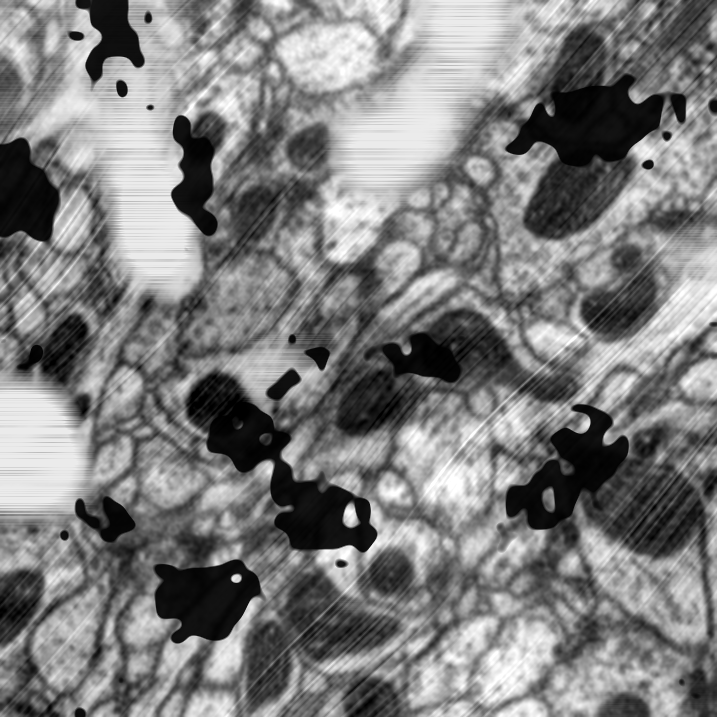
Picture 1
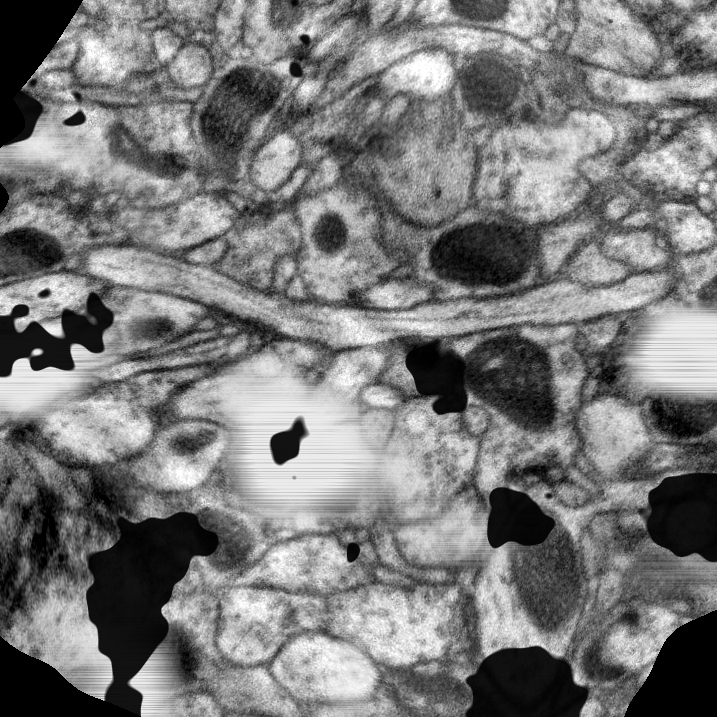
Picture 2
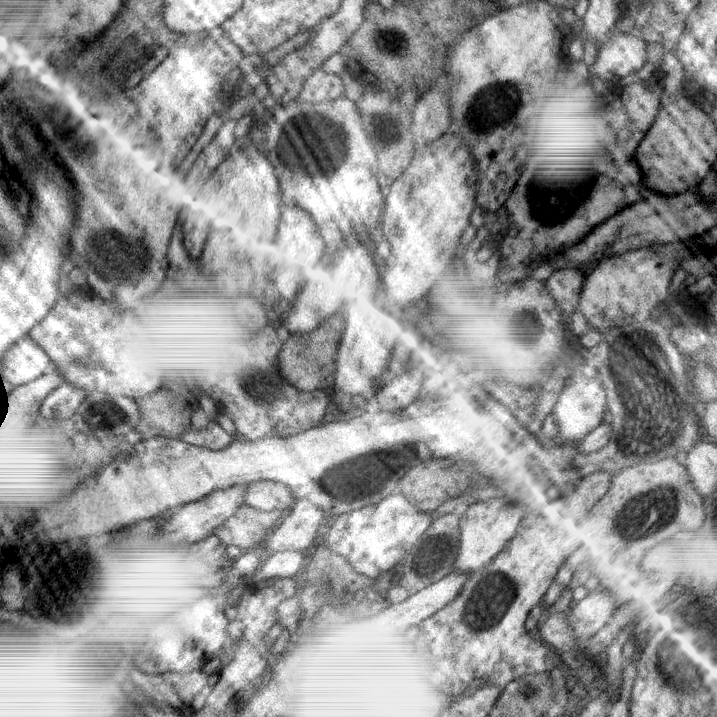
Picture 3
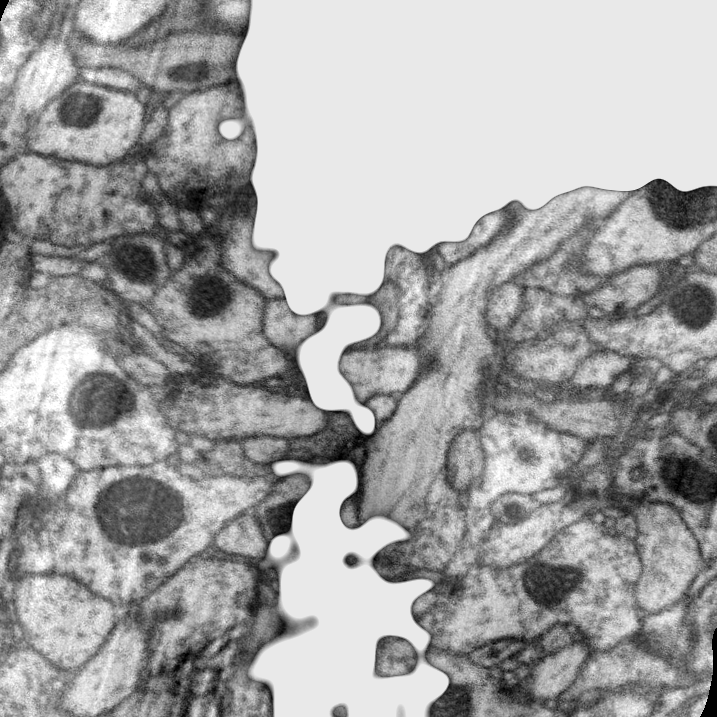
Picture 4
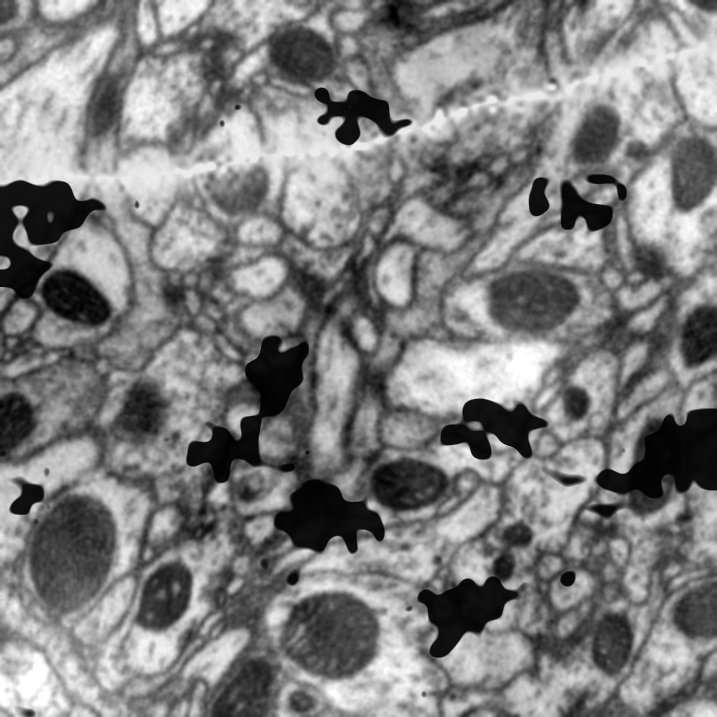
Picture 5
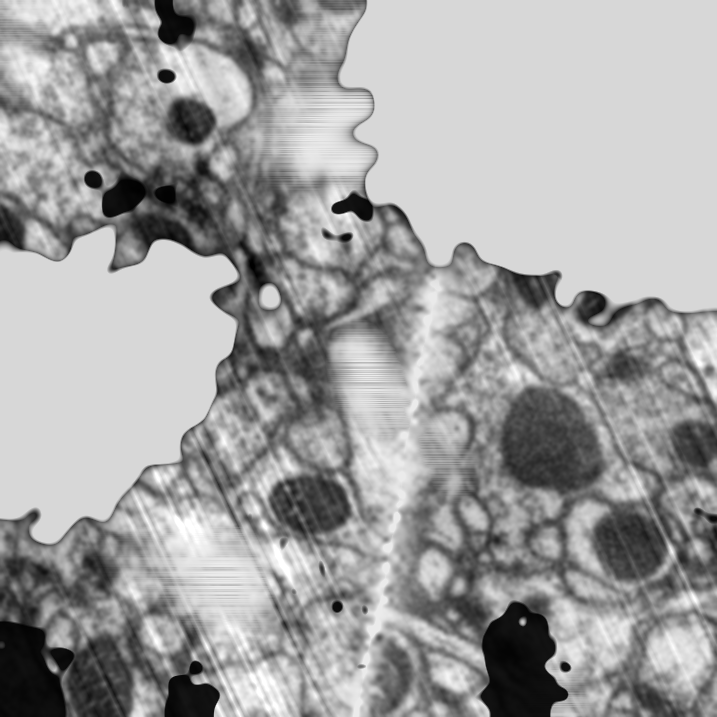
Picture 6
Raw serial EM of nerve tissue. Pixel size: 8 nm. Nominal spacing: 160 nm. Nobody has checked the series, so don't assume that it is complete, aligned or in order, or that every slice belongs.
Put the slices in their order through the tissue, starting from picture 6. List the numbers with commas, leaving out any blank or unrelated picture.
6, 5, 4, 3, 2, 1

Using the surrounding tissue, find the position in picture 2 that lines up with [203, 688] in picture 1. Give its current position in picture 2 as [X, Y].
[101, 404]

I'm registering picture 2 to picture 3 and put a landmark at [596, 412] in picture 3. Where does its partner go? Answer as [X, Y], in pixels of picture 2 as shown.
[279, 141]

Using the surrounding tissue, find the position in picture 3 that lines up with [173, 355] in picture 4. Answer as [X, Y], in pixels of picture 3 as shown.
[389, 153]

